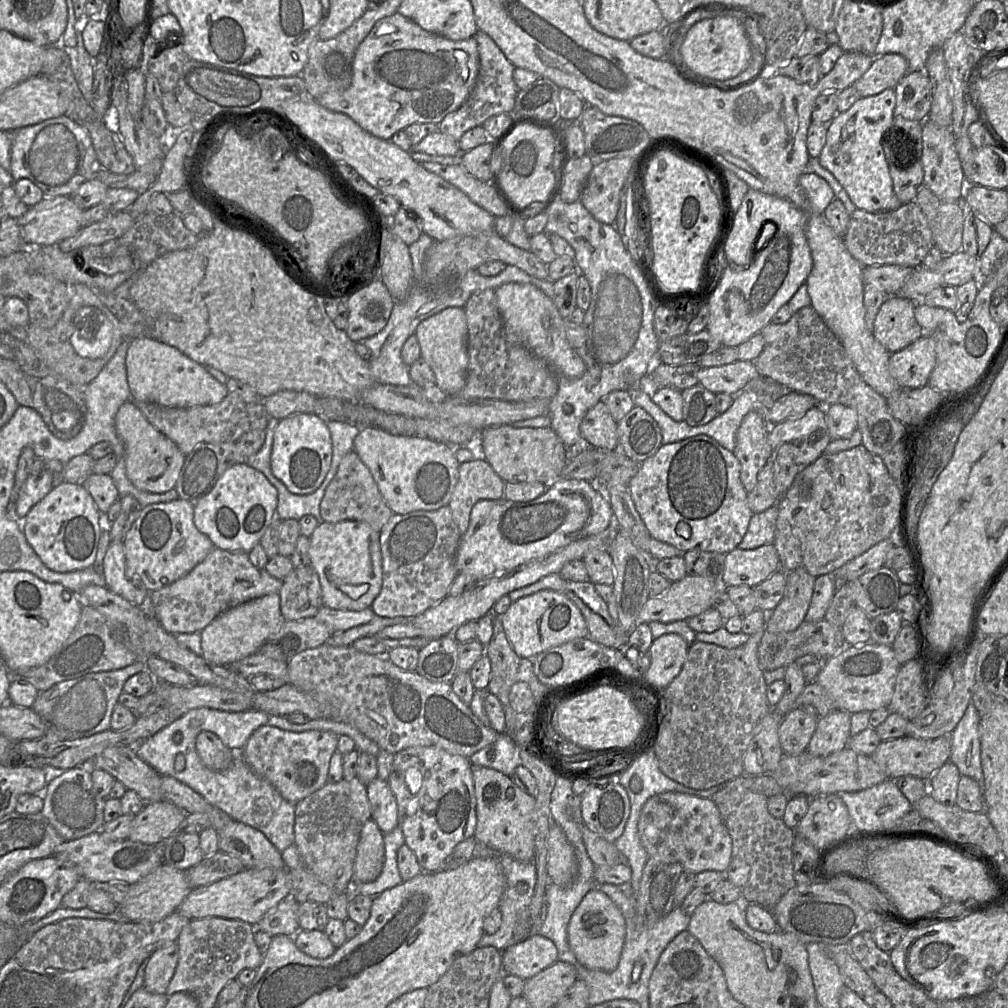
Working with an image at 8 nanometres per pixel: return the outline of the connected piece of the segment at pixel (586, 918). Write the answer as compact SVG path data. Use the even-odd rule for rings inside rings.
M597 886L584 896L568 925L568 943L578 962L589 969L604 972L617 968L625 936L626 922L621 910Z

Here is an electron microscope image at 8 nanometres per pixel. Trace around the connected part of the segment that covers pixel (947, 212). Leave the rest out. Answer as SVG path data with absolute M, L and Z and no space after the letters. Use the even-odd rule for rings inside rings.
M923 183L915 197L932 231L934 246L944 255L961 250L964 213L957 202L944 202Z

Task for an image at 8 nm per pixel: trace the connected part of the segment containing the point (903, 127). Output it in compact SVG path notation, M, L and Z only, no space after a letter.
M902 116L894 117L891 128L884 134L883 138L883 150L889 165L905 170L921 158L922 124L923 122L905 119Z

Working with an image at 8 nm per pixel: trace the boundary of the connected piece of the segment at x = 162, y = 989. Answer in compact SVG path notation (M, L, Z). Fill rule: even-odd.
M176 942L155 950L147 961L143 987L152 993L165 994L178 962Z

